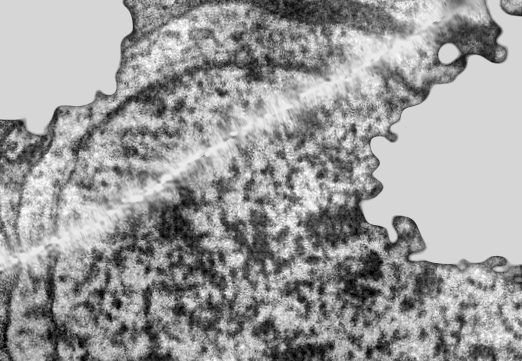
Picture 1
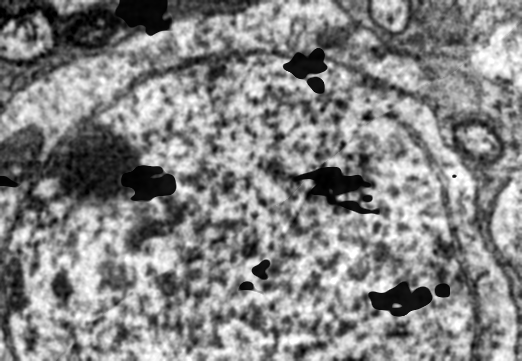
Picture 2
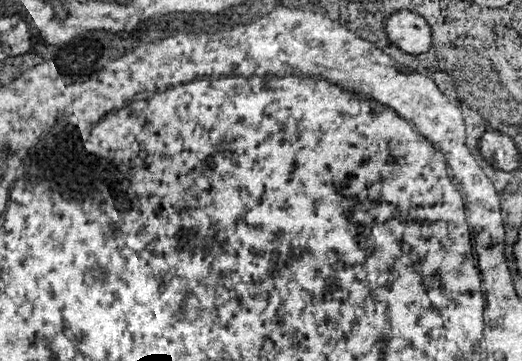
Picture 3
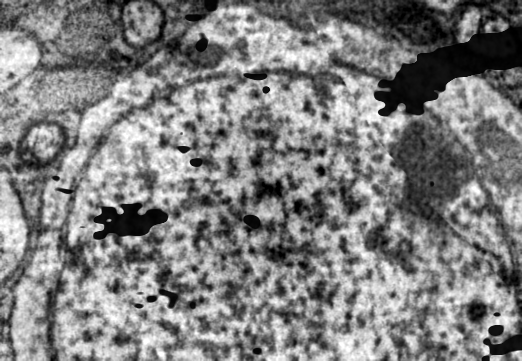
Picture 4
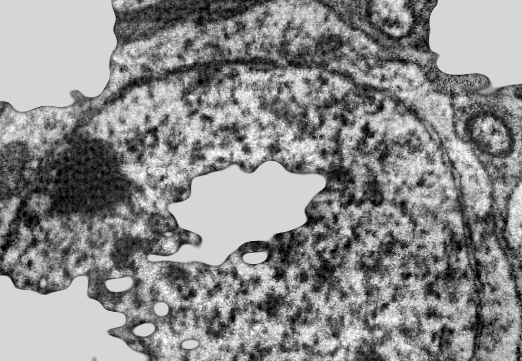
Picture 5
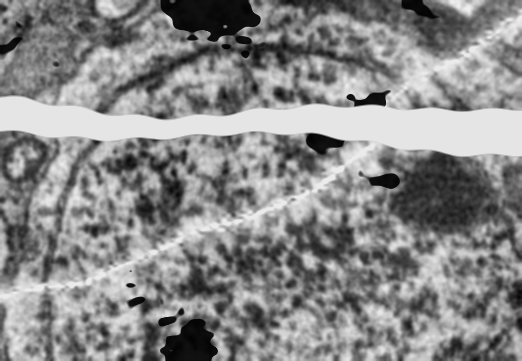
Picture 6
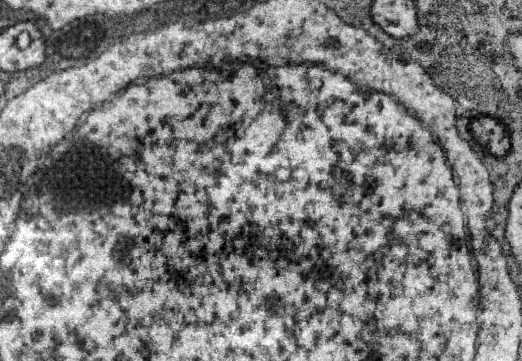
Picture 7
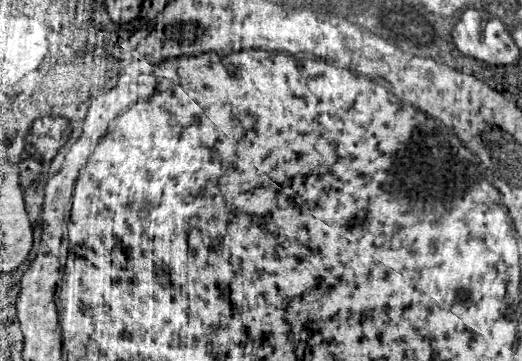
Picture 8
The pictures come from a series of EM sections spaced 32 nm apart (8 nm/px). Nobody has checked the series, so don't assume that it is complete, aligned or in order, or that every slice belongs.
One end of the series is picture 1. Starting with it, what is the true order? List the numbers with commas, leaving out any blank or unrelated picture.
1, 3, 6, 7, 5, 2, 4, 8

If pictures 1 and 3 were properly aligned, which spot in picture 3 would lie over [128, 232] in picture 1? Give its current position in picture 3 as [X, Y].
[406, 251]

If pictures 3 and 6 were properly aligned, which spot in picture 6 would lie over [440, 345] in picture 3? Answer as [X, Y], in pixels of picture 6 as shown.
[92, 335]

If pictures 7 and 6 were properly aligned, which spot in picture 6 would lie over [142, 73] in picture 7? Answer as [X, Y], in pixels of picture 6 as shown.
[368, 58]

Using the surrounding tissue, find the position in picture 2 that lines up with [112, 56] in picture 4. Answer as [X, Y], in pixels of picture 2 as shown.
[416, 41]

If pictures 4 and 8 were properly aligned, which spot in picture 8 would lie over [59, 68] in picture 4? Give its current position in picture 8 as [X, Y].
[64, 60]

